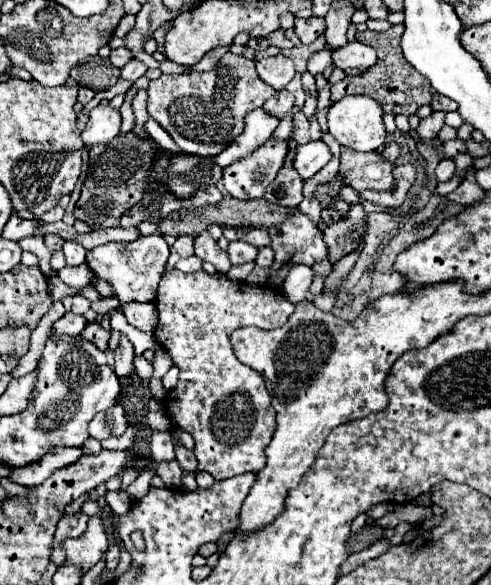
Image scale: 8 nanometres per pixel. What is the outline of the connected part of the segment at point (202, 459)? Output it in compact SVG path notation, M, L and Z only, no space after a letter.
M172 271L166 273L166 277L158 285L156 309L158 309L158 325L154 329L154 335L158 343L170 353L174 365L180 369L178 385L168 391L162 403L164 413L176 427L194 437L196 441L194 455L198 459L198 469L208 471L216 481L248 471L258 473L266 463L264 447L270 443L272 433L276 429L276 411L272 409L272 397L266 389L262 375L236 359L230 335L232 331L248 325L254 325L264 331L278 329L294 313L294 305L284 297L282 289L276 287L234 283L226 275L208 275L206 271L198 273Z

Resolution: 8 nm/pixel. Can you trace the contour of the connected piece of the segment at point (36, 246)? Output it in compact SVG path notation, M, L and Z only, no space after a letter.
M34 235L34 237L30 237L30 239L22 239L22 241L18 241L18 245L20 245L22 249L32 251L32 253L40 259L40 271L50 279L50 275L52 275L50 255L52 255L52 253L46 249L46 245L44 245L44 237L42 237L42 235Z

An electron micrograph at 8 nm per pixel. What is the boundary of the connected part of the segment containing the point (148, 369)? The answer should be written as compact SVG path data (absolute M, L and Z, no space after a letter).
M136 357L136 361L134 361L134 367L136 367L136 373L138 373L138 377L142 379L142 381L150 381L152 379L152 363L150 361L146 361L144 357Z

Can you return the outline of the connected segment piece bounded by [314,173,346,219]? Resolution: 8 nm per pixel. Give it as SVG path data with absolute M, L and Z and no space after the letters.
M338 173L330 183L320 183L320 185L316 185L316 189L314 189L314 197L318 199L318 203L322 205L322 209L330 209L334 219L340 217L340 215L338 215L338 209L334 207L334 203L336 203L336 197L340 195L340 191L342 191L344 187L346 187L344 177Z

